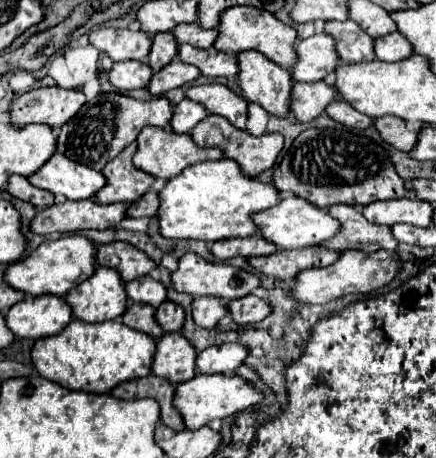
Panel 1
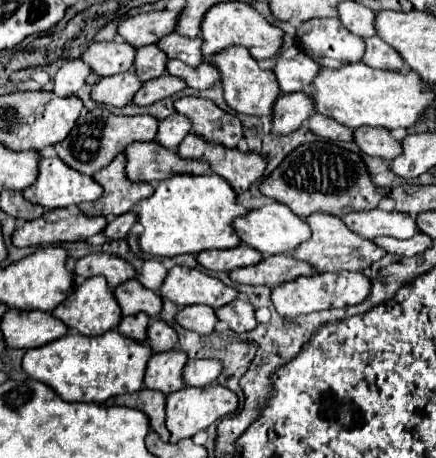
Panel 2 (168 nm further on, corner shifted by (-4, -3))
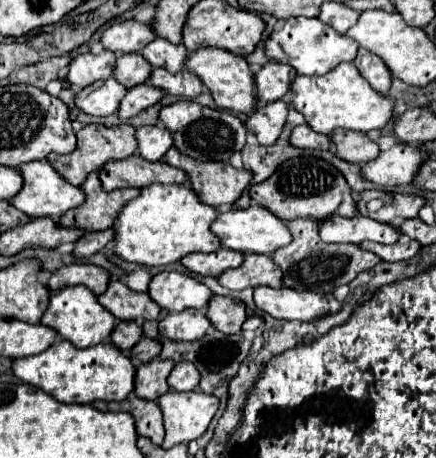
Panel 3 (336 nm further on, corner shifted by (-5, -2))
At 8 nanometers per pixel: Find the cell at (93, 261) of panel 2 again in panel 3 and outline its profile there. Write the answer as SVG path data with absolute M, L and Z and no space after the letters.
M73 263L73 265L57 269L53 273L51 281L47 283L47 287L51 291L61 291L71 285L87 285L93 293L101 295L101 293L105 293L109 279L111 279L111 275L103 267L97 267L91 263Z

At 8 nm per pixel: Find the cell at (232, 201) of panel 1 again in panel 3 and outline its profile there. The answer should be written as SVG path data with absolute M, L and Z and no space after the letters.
M147 185L141 189L141 195L129 201L117 217L115 253L137 265L159 267L179 261L195 251L217 251L221 249L221 241L213 237L213 231L209 231L209 225L217 219L217 215L219 209L201 203L191 185Z

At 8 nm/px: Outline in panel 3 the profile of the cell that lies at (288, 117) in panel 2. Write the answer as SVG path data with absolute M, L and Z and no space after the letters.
M279 99L261 105L253 115L249 115L247 125L257 133L261 145L273 145L279 139L283 125L287 123L287 115L289 115L289 105Z

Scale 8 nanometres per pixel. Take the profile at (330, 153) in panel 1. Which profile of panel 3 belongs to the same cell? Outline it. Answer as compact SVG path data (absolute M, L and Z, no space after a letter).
M303 155L283 161L269 179L251 185L249 195L255 203L267 207L283 221L293 221L299 217L323 221L331 215L341 215L341 217L357 215L357 201L353 199L353 191L349 189L345 177L341 177L341 171L333 169L333 165L329 165L327 161L319 161L313 155Z

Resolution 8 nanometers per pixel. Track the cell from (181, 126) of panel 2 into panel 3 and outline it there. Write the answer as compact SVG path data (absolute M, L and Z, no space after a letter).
M147 125L137 129L137 141L139 141L137 153L147 161L159 161L165 155L165 151L173 145L171 133L159 125Z

